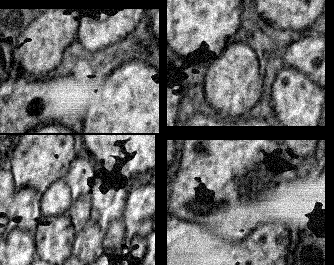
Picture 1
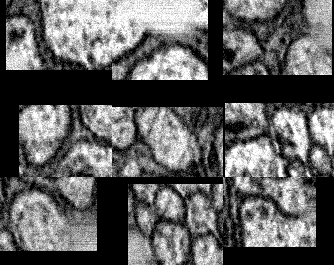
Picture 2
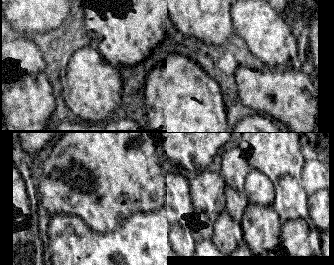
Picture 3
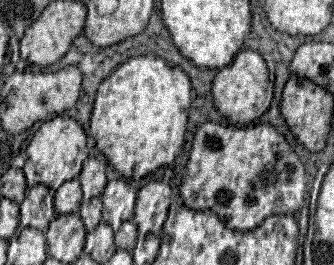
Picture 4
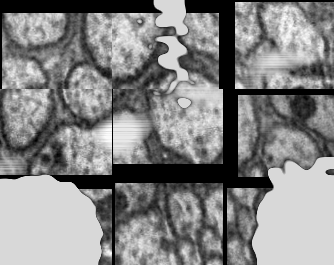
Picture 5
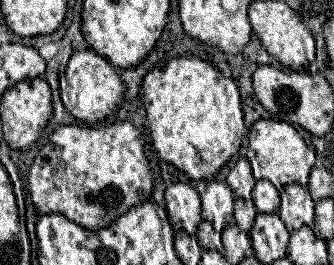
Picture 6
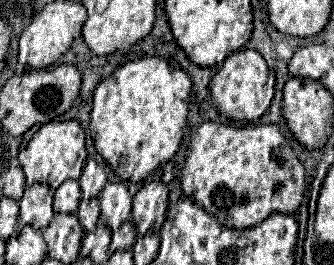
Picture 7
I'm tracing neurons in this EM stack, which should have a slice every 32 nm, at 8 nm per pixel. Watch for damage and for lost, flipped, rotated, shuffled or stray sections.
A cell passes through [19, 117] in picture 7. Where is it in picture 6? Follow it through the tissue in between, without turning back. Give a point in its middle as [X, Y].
[296, 97]

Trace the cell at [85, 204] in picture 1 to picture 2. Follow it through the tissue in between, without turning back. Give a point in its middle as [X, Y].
[147, 219]

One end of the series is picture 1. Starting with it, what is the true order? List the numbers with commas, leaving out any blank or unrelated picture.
1, 2, 3, 4, 5, 6, 7

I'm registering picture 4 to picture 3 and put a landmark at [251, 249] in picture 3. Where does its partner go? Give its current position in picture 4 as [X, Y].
[76, 258]

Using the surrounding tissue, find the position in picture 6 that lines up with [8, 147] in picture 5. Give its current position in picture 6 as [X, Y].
[8, 149]

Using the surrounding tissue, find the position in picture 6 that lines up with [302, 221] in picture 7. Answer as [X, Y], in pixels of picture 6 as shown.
[31, 221]

